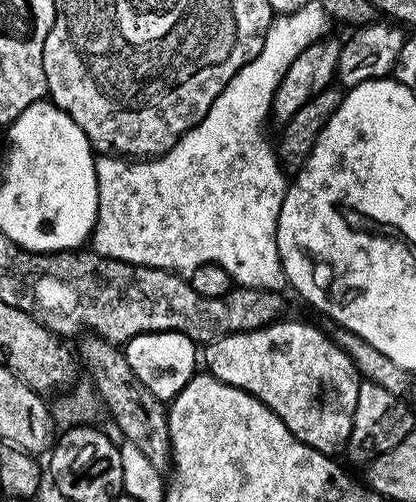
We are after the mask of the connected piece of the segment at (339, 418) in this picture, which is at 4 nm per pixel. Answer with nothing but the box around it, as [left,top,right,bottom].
[203,319,363,455]

